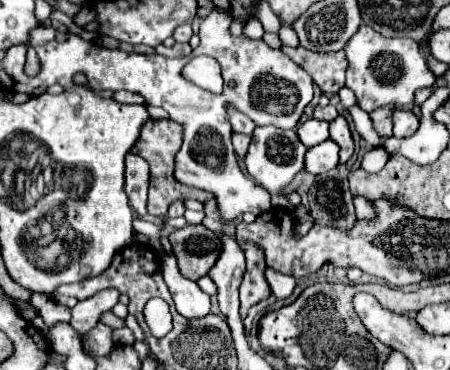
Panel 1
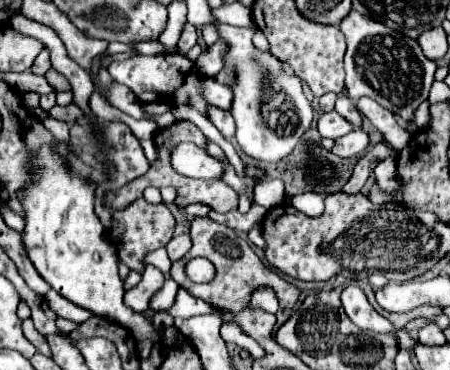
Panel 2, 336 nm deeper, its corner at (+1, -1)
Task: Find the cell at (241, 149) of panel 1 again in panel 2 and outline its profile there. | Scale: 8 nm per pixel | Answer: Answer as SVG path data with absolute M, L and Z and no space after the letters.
M208 107L208 117L210 117L210 121L216 125L216 129L218 129L226 139L232 139L232 137L234 137L236 125L234 125L234 117L230 115L230 111L222 111L222 109L218 109L218 107Z

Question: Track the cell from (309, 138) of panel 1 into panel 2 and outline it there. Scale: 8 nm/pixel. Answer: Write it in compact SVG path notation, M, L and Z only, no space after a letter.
M330 111L330 113L322 113L320 119L318 119L318 131L322 137L330 137L330 139L338 139L346 133L352 131L352 125L340 117L336 111Z

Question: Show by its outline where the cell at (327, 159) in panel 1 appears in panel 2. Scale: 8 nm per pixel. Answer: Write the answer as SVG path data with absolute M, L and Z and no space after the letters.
M354 129L344 137L338 137L334 141L332 153L338 157L356 157L368 147L368 135L362 129Z

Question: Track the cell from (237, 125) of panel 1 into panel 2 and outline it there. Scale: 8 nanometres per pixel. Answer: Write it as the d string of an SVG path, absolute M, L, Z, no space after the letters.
M202 76L202 96L206 101L222 110L229 111L232 105L233 93L230 88L216 83L214 76Z

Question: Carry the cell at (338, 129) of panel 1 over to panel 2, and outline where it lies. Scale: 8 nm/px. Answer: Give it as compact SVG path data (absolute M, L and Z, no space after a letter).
M340 97L336 101L336 111L348 121L354 125L354 129L360 129L362 127L362 117L358 113L358 109L354 107L354 103L348 99L348 97Z

